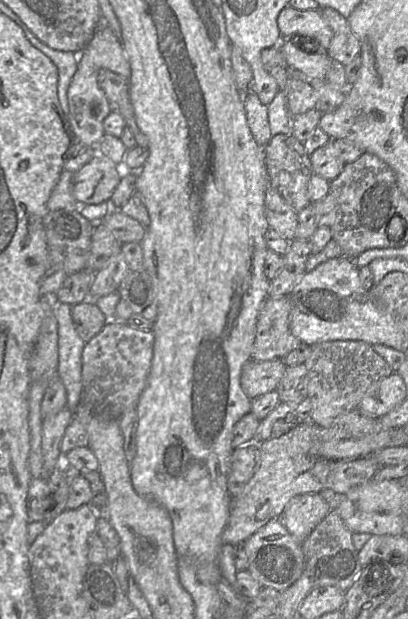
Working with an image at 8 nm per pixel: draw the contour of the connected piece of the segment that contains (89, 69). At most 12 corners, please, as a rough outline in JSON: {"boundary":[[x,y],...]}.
{"boundary":[[102,16],[68,88],[76,140],[96,147],[113,110],[105,68],[129,80],[122,44]]}

